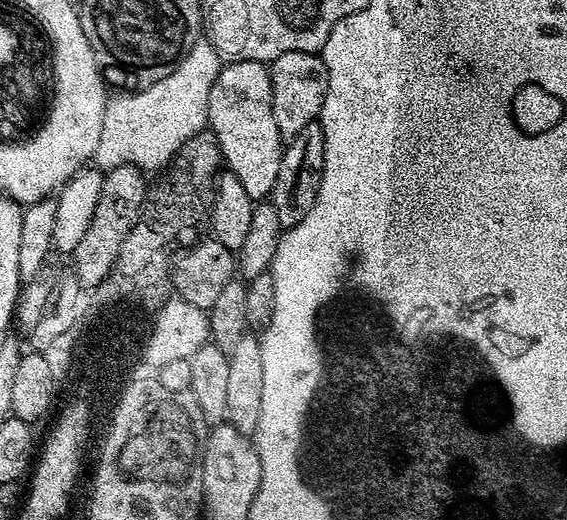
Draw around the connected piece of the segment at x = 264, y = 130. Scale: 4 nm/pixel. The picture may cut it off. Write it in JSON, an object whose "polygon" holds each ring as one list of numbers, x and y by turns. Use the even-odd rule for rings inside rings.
{"polygon":[[228,61,209,92,207,126,218,143,222,161,225,166,227,164,226,169,241,180,241,185,252,200,266,199,273,184,277,184,277,172,281,172,281,156,285,149,285,139,277,132,277,120,273,120,270,69,261,62]]}

